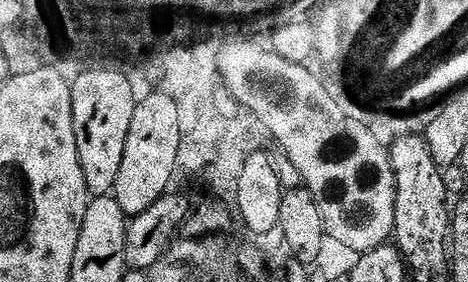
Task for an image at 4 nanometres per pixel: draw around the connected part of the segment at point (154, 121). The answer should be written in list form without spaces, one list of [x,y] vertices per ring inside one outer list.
[[[162,93],[137,100],[134,120],[130,122],[130,135],[126,135],[122,167],[112,188],[118,207],[122,207],[129,219],[142,215],[142,211],[150,211],[150,207],[154,207],[154,203],[173,188],[178,143],[178,104]]]

